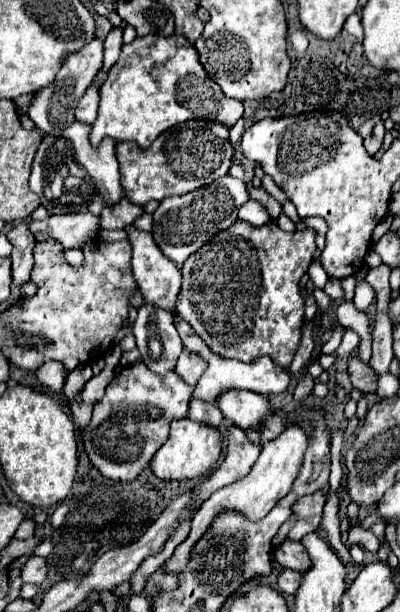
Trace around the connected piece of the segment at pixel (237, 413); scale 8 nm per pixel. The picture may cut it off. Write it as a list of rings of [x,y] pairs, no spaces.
[[[227,390],[217,398],[221,414],[243,430],[259,428],[261,420],[271,414],[271,404],[265,396],[249,390]]]

